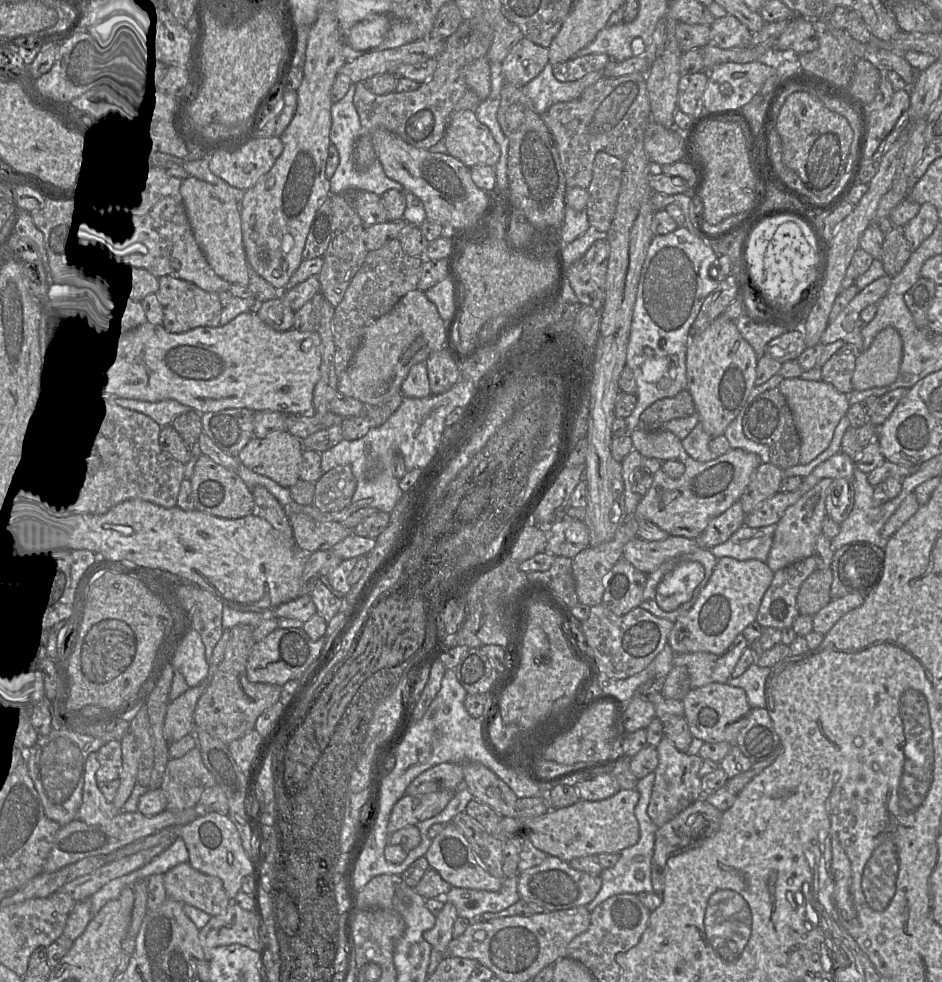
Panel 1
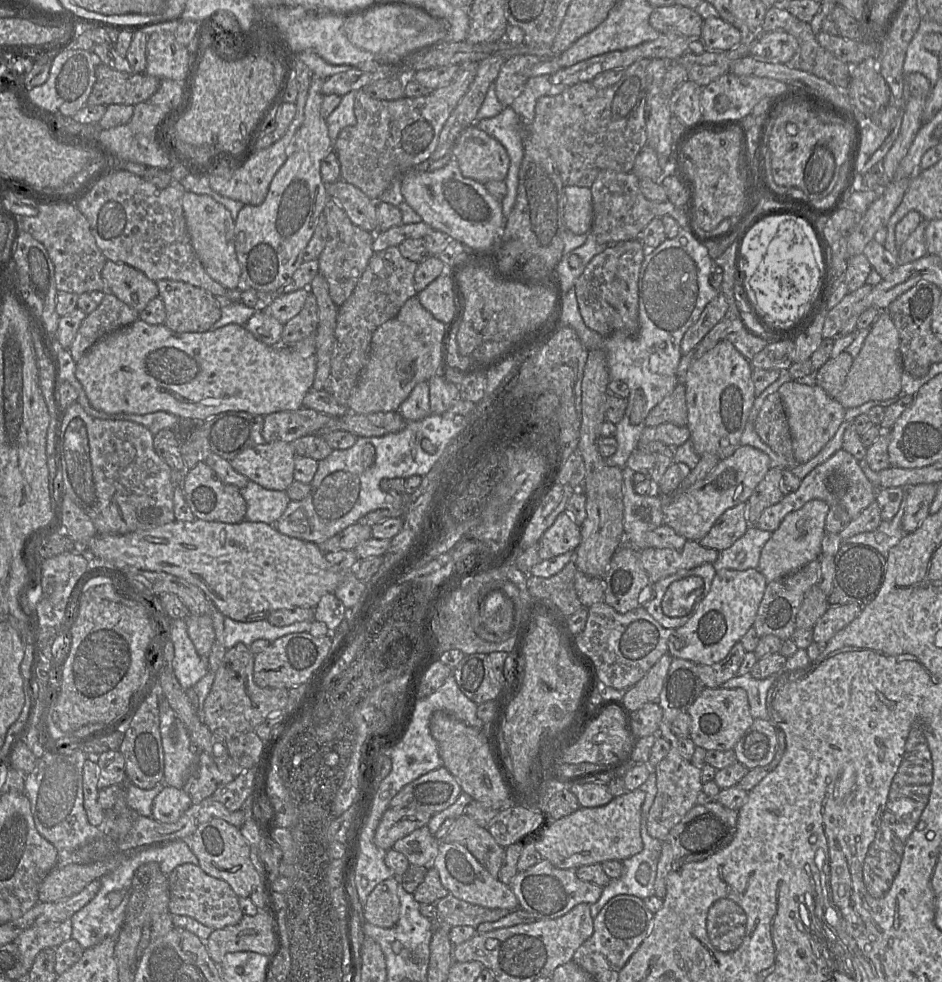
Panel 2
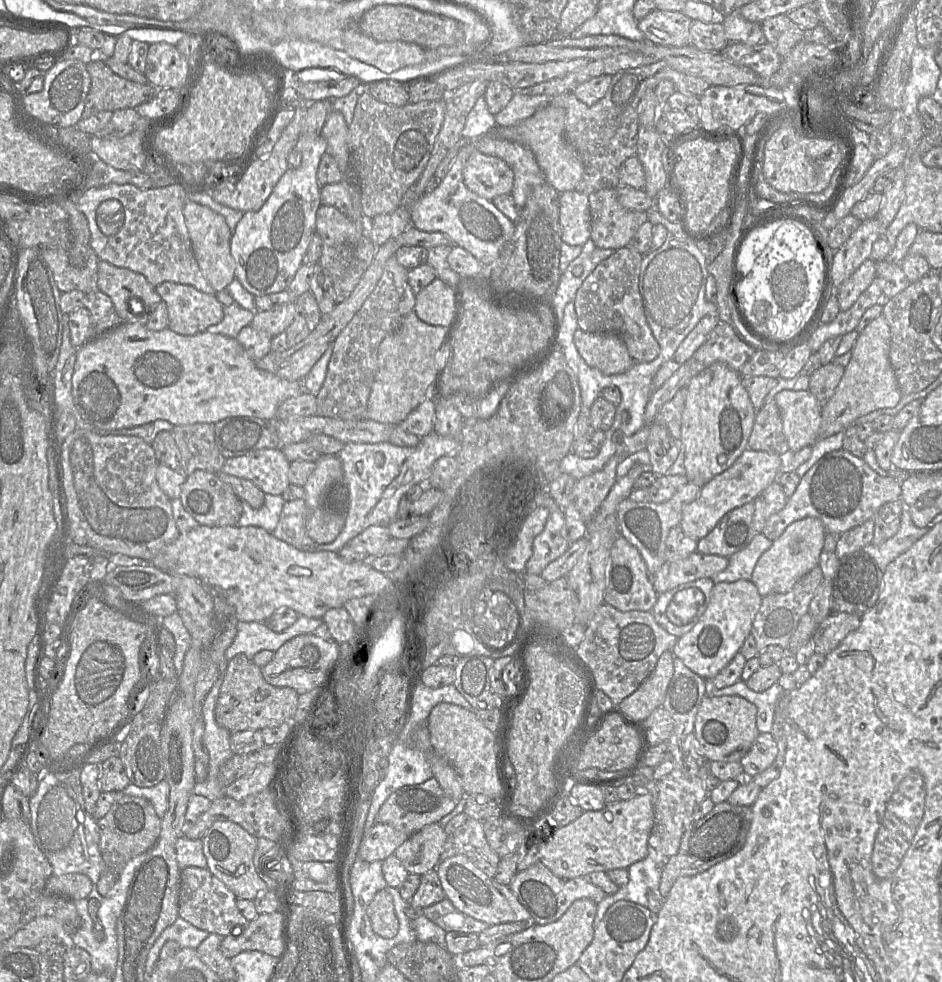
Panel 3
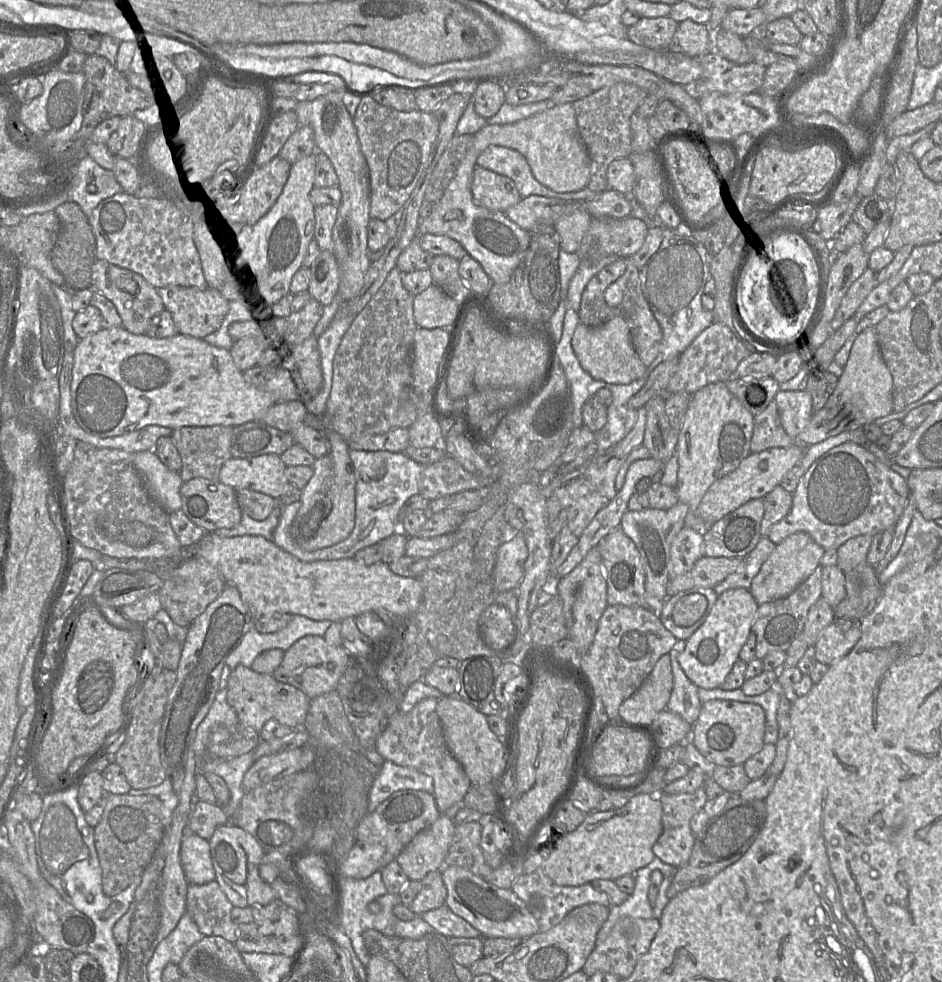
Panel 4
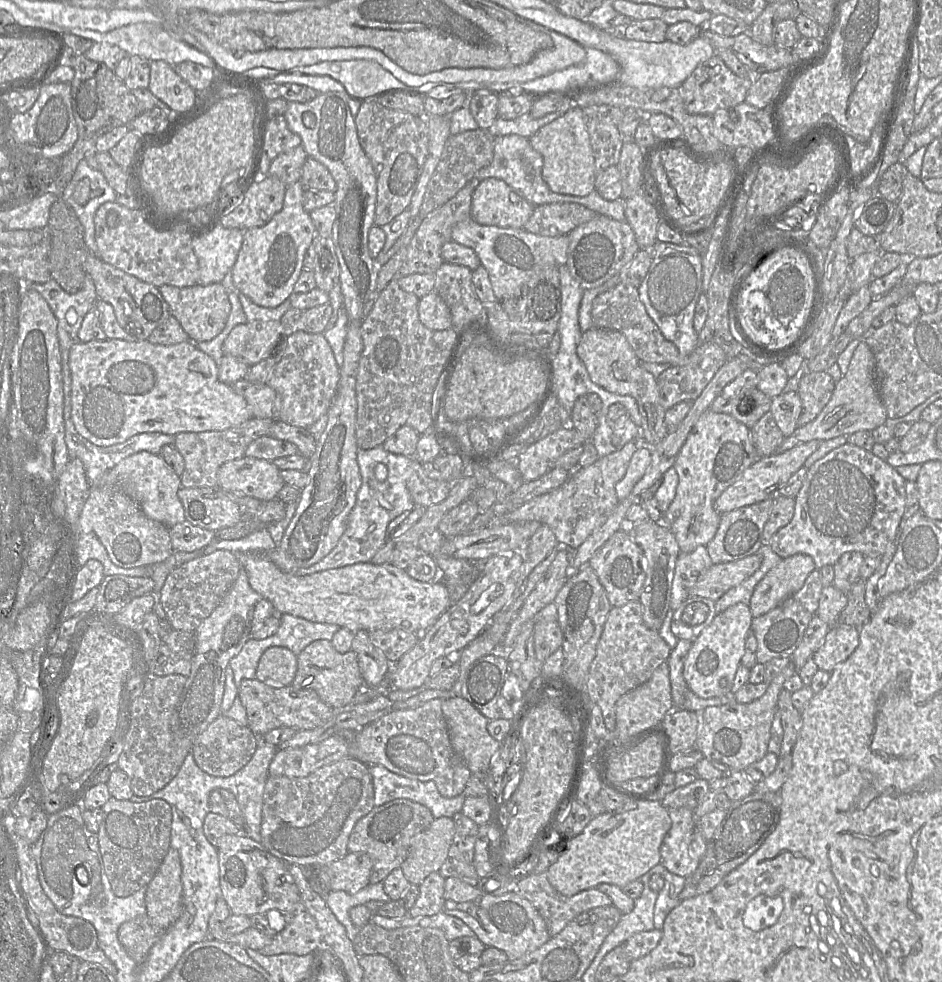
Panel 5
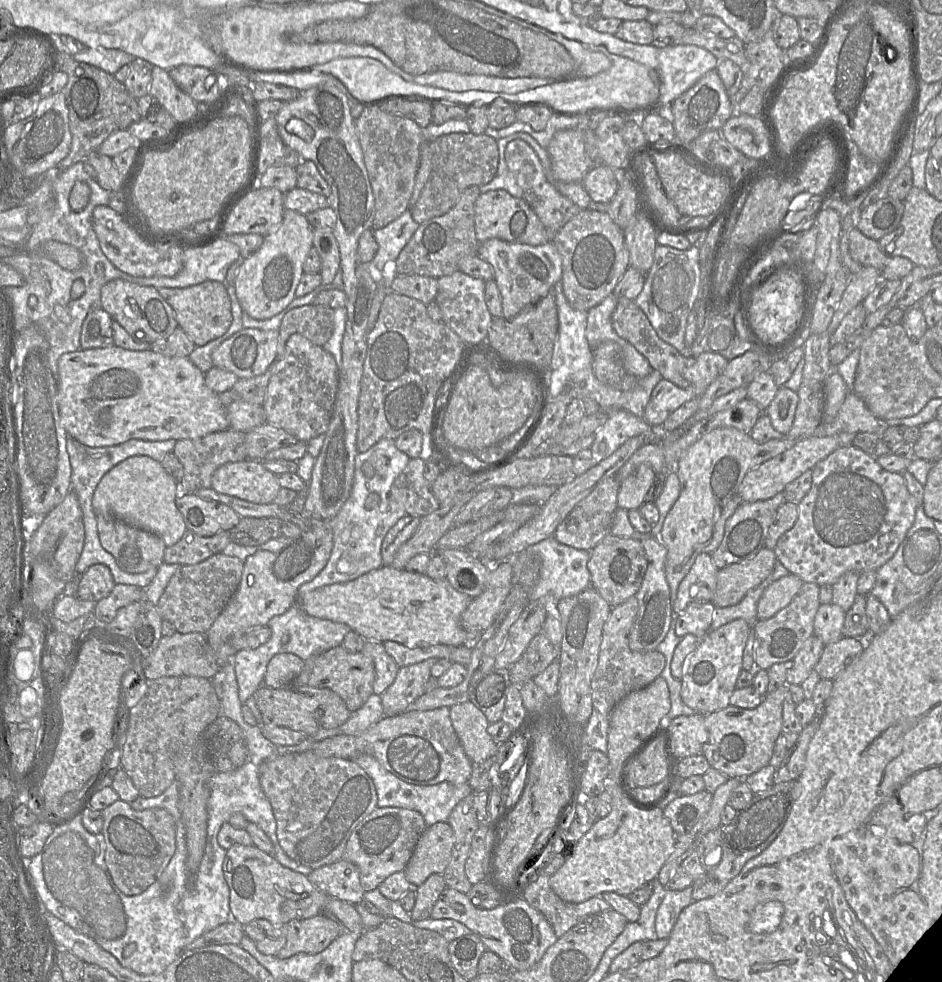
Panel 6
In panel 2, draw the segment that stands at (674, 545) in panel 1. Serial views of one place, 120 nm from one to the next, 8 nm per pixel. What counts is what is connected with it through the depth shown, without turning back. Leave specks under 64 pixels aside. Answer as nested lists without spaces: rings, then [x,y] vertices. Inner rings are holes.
[[[687,540],[680,549],[648,547],[639,551],[639,559],[650,580],[656,583],[680,570],[698,567],[704,563],[713,564],[717,560],[719,552],[700,545],[698,541]]]

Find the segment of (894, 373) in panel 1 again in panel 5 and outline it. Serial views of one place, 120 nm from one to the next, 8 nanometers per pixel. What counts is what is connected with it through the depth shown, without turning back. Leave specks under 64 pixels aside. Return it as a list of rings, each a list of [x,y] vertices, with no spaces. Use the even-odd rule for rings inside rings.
[[[861,340],[846,374],[836,383],[826,406],[813,421],[799,426],[790,436],[785,437],[776,453],[785,452],[812,440],[825,441],[862,430],[872,431],[884,425],[887,418],[886,409],[879,397],[875,382],[875,358],[866,342]]]

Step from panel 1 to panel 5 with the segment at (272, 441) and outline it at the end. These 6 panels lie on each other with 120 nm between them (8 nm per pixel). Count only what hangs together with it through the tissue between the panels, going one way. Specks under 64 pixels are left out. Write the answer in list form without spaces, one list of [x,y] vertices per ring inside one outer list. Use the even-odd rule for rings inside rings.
[[[247,456],[222,464],[217,480],[222,491],[261,501],[275,499],[285,485],[279,468],[272,461]]]

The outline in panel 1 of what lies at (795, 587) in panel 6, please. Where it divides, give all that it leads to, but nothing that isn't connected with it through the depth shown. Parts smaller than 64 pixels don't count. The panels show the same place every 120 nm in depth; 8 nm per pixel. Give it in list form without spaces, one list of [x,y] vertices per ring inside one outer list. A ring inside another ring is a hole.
[[[831,478],[820,480],[796,503],[789,506],[776,524],[772,546],[766,561],[774,573],[814,554],[817,538],[822,534],[822,522],[826,517],[825,502],[832,481]]]

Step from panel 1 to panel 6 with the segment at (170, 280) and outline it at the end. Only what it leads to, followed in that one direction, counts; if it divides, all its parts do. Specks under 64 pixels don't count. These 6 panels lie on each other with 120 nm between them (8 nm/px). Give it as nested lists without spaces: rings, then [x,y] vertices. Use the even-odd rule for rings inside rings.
[[[205,281],[187,288],[160,288],[160,296],[172,307],[180,327],[196,346],[221,337],[229,329],[233,317],[226,285],[218,281]]]

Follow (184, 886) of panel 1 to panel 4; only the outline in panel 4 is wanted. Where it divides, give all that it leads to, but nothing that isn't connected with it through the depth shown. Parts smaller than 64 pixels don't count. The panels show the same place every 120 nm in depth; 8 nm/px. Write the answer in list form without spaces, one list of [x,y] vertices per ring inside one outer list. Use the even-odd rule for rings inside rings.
[[[216,880],[205,884],[190,883],[186,894],[186,913],[205,936],[220,936],[234,944],[238,940],[252,940],[256,937],[258,925],[254,922],[236,924],[231,919],[232,904]]]

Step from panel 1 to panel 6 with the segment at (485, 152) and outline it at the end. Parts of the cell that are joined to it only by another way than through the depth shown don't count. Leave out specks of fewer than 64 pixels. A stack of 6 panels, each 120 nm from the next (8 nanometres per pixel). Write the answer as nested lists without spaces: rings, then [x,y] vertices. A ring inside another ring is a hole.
[[[505,190],[481,193],[476,200],[474,211],[475,234],[479,243],[498,238],[510,243],[539,246],[549,241],[548,230],[527,202],[513,197]]]

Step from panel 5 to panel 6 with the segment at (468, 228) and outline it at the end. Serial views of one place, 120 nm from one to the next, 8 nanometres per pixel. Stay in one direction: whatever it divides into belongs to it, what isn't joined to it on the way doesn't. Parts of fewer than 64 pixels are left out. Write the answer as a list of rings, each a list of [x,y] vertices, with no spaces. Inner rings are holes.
[[[492,238],[479,244],[477,254],[493,268],[494,281],[501,293],[503,317],[506,319],[514,318],[537,303],[562,279],[562,258],[552,241],[530,246]]]

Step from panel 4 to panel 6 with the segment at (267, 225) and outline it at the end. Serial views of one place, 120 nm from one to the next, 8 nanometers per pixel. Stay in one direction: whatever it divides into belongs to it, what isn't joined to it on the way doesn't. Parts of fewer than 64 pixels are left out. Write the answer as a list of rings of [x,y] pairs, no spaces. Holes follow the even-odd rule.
[[[285,209],[281,224],[264,237],[261,247],[242,260],[233,282],[236,296],[243,311],[257,320],[270,319],[284,310],[296,297],[303,264],[313,246],[313,228],[306,216]]]

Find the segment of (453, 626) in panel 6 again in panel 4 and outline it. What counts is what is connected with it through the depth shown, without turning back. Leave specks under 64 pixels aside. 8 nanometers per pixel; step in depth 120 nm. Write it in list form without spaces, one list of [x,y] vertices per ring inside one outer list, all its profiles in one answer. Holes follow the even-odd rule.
[[[207,533],[194,547],[194,558],[203,559],[217,568],[224,577],[226,586],[238,589],[254,620],[271,617],[275,613],[287,613],[316,621],[341,622],[367,611],[385,611],[399,619],[394,622],[405,627],[403,620],[416,613],[422,600],[423,587],[418,578],[399,576],[382,561],[372,565],[365,565],[354,558],[303,562],[262,536],[222,537]]]

